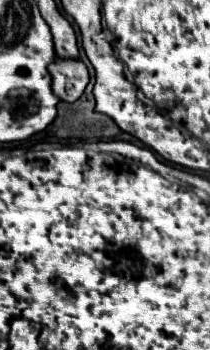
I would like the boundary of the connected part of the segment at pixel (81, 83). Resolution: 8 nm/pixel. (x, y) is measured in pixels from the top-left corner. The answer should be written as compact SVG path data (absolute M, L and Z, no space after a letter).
M57 59L49 71L53 75L53 93L63 101L77 101L89 83L87 67L81 61Z

